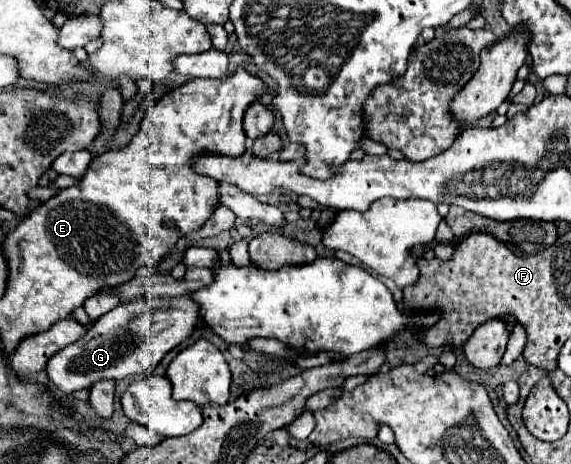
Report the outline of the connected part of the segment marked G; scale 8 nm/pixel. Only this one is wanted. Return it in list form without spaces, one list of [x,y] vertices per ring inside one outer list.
[[[192,296],[140,298],[118,304],[114,310],[100,316],[80,340],[50,358],[46,366],[48,378],[62,394],[70,396],[76,390],[92,388],[98,380],[122,380],[132,374],[150,374],[166,352],[192,334],[200,318],[198,312],[200,306]]]

